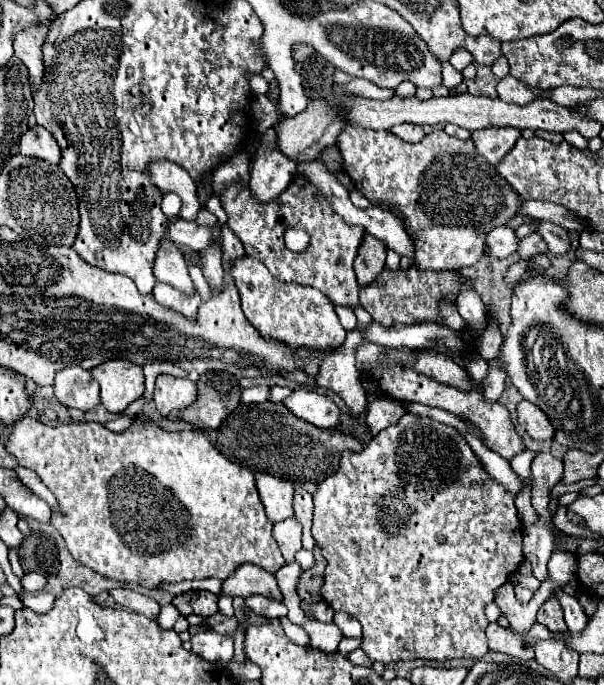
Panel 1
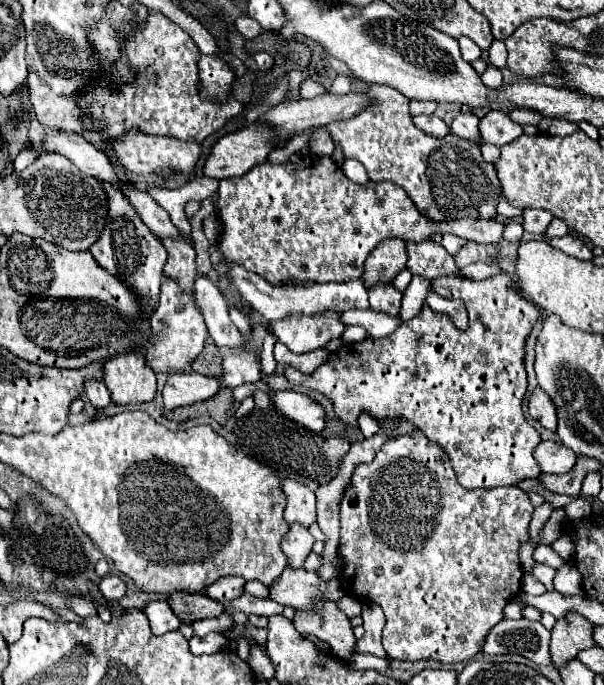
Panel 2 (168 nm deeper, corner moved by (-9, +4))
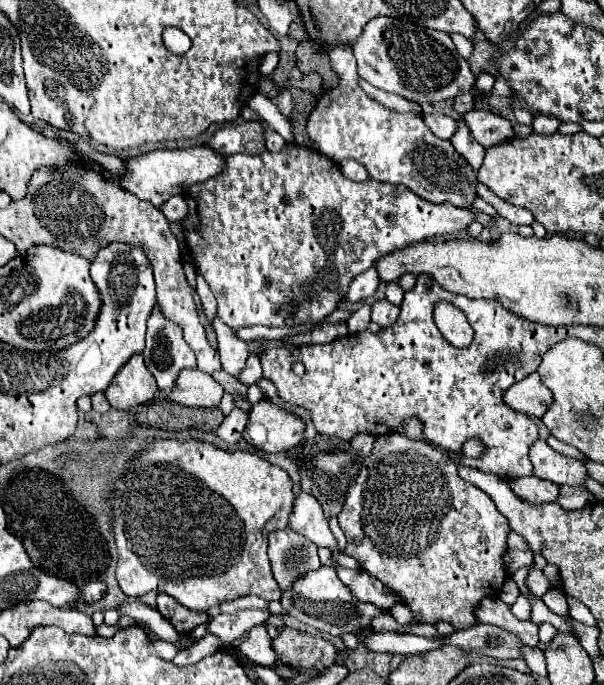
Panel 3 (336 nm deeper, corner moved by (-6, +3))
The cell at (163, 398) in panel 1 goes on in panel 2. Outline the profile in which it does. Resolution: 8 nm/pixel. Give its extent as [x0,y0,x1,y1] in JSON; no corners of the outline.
[164,373,220,409]

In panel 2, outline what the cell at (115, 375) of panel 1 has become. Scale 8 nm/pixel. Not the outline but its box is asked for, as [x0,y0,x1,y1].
[104,353,156,405]

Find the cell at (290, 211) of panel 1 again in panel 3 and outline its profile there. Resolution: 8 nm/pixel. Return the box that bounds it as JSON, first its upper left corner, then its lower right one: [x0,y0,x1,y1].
[183,144,475,330]

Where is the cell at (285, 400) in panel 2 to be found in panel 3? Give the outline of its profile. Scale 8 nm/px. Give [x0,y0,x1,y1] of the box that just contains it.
[243,398,305,452]

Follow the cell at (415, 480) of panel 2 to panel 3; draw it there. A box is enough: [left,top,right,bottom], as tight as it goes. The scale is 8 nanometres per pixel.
[337,434,511,630]

